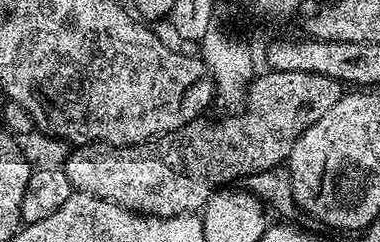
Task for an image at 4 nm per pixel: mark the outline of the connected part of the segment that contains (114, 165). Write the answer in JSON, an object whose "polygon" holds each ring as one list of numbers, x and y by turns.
{"polygon":[[269,70,263,71,263,73,263,76,261,74,255,75,250,81,250,87,246,94,245,111,242,111,237,116,215,118,216,120,212,121,211,124,206,121,206,118,199,118,190,124,185,124,183,128,178,128,175,132,168,132,164,136,147,140,145,144,127,144,123,146,99,142,97,144,83,144,75,147,65,160,64,171,68,182,77,191,87,192,96,198,104,198,108,202,124,206,129,212,139,212,141,216,185,216,187,214,201,213,211,196,223,186,229,185,226,184,229,180,238,180,241,176,249,178,261,172,273,172,279,166,285,165,290,159,290,151,296,142,296,138,300,138,300,134,304,130,308,130,308,126,312,126,312,122,320,122,320,118,324,118,324,114,328,114,328,110,332,110,332,106,336,106,336,102,344,94,342,81,333,80,324,74,316,74,315,72,272,72]]}

